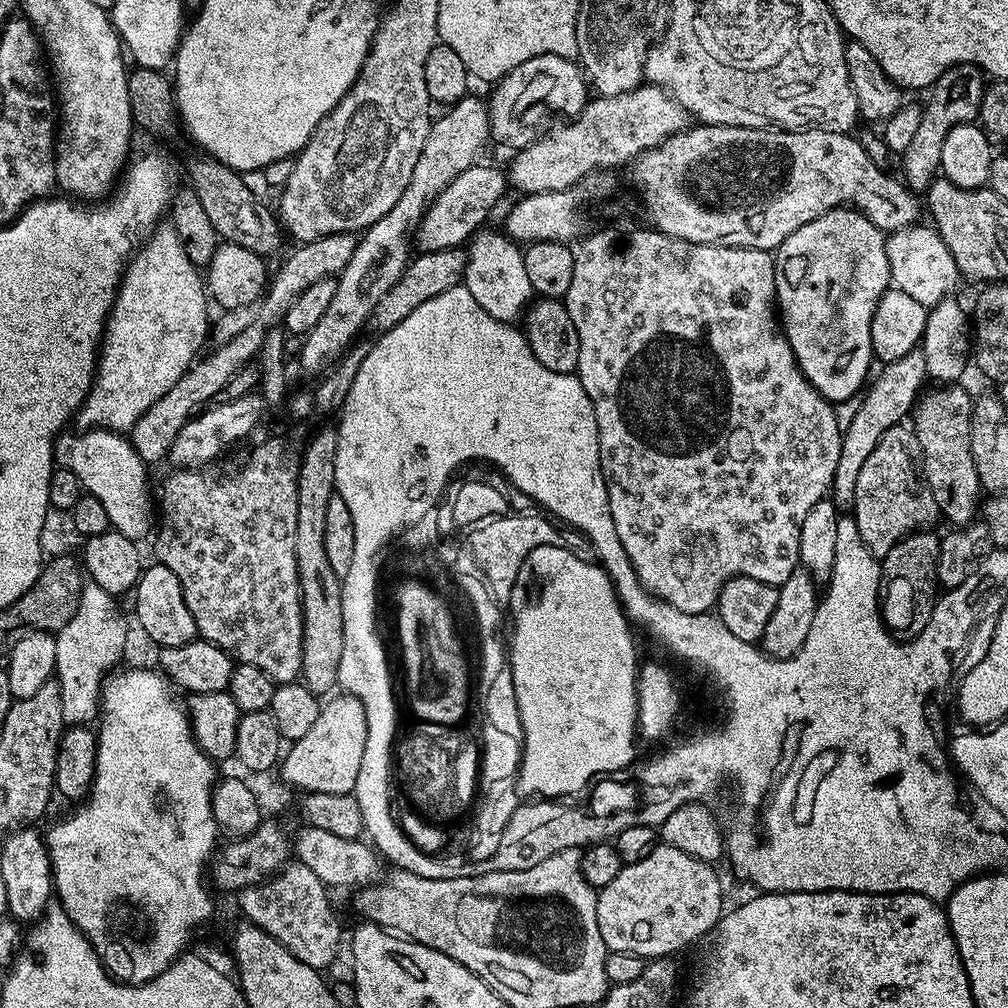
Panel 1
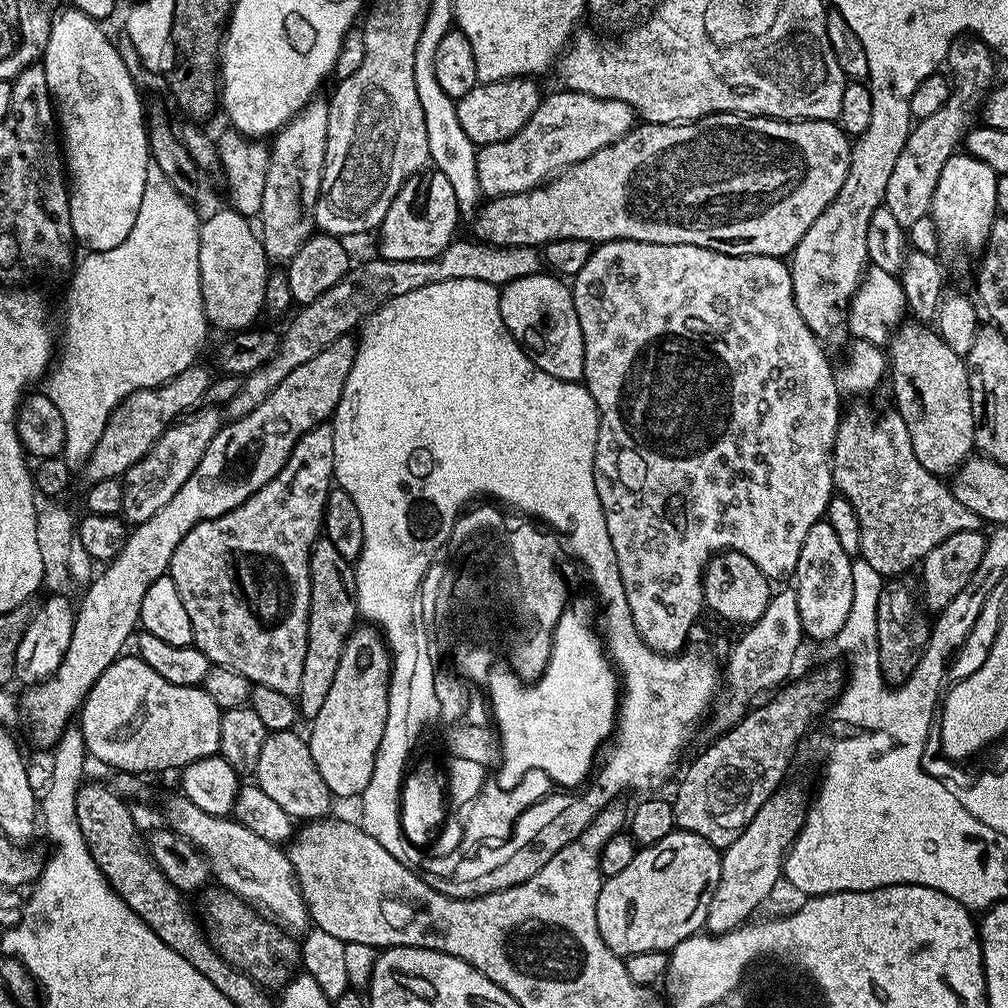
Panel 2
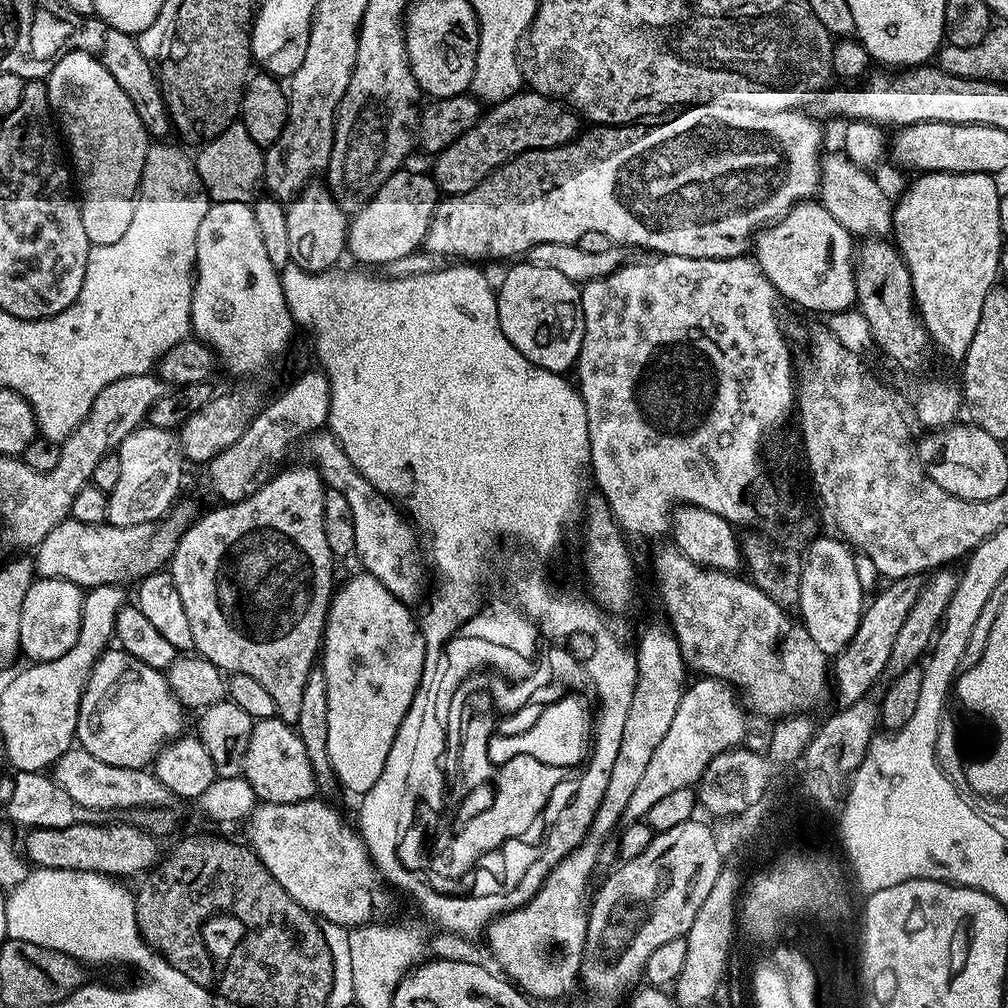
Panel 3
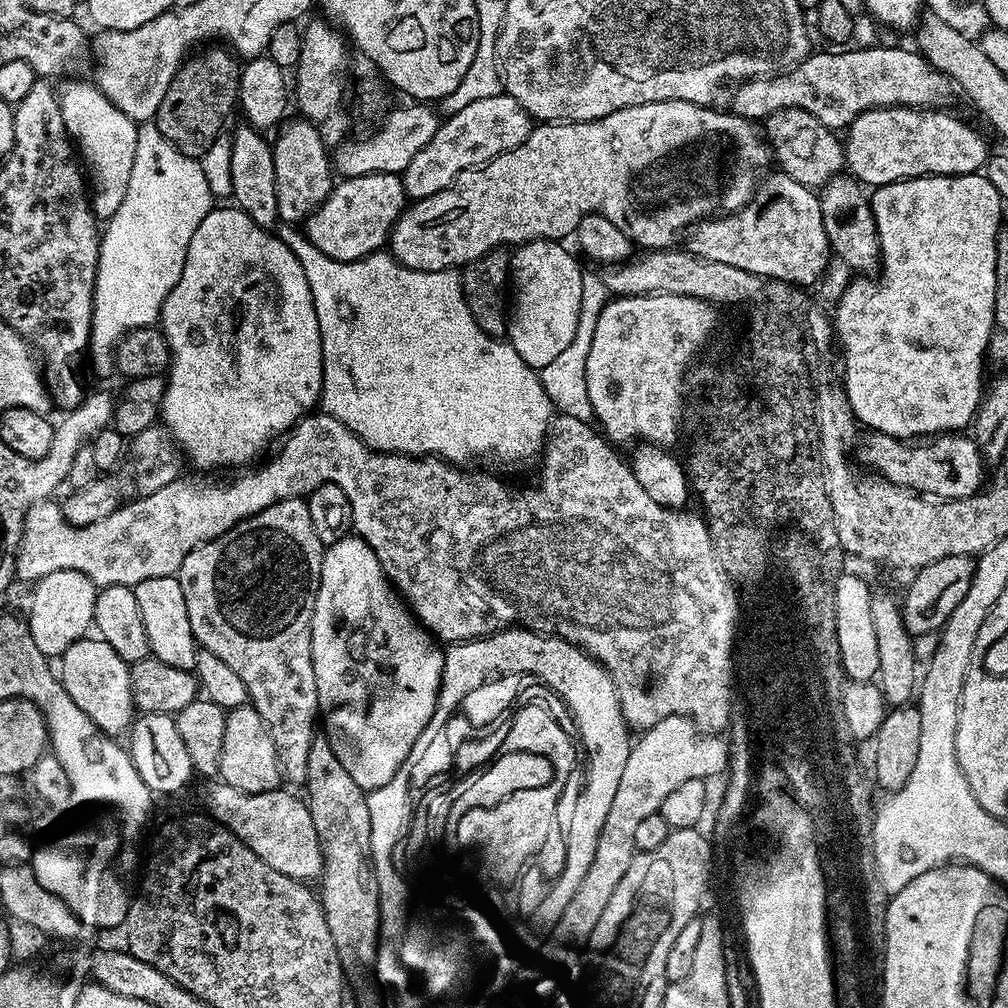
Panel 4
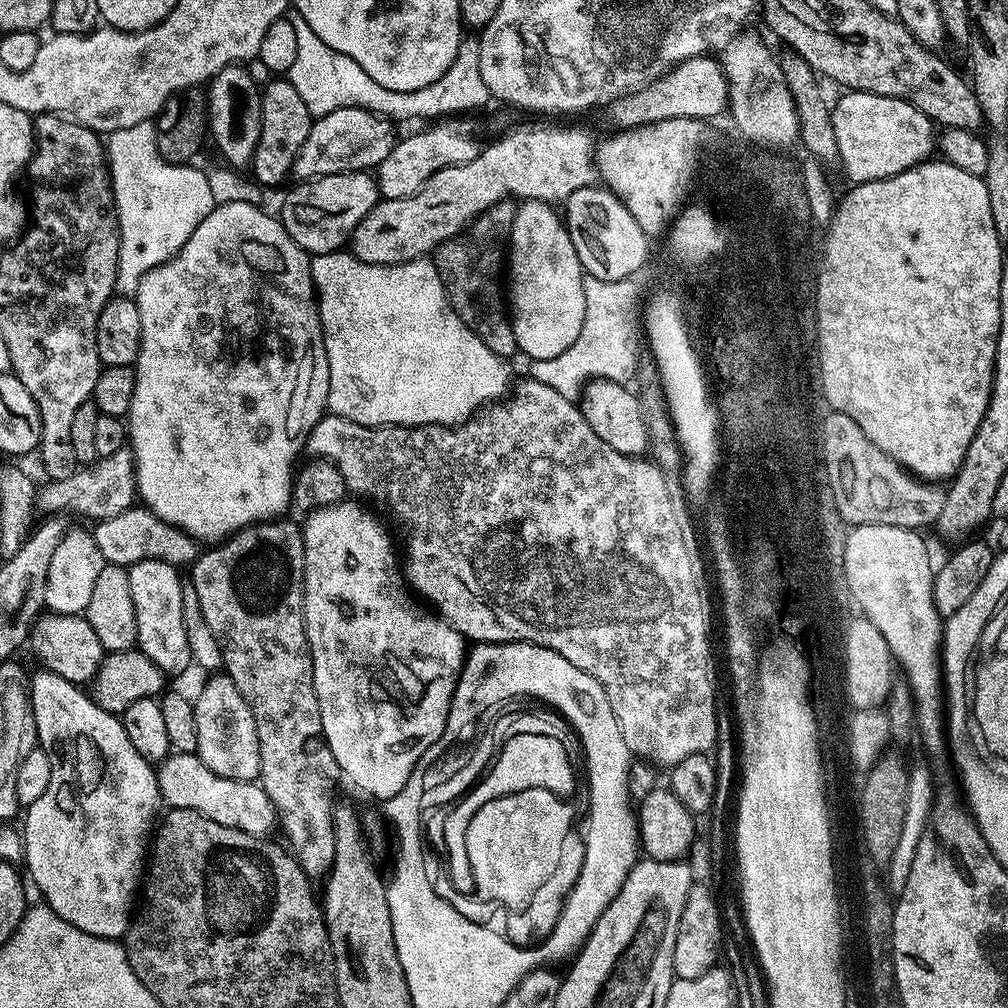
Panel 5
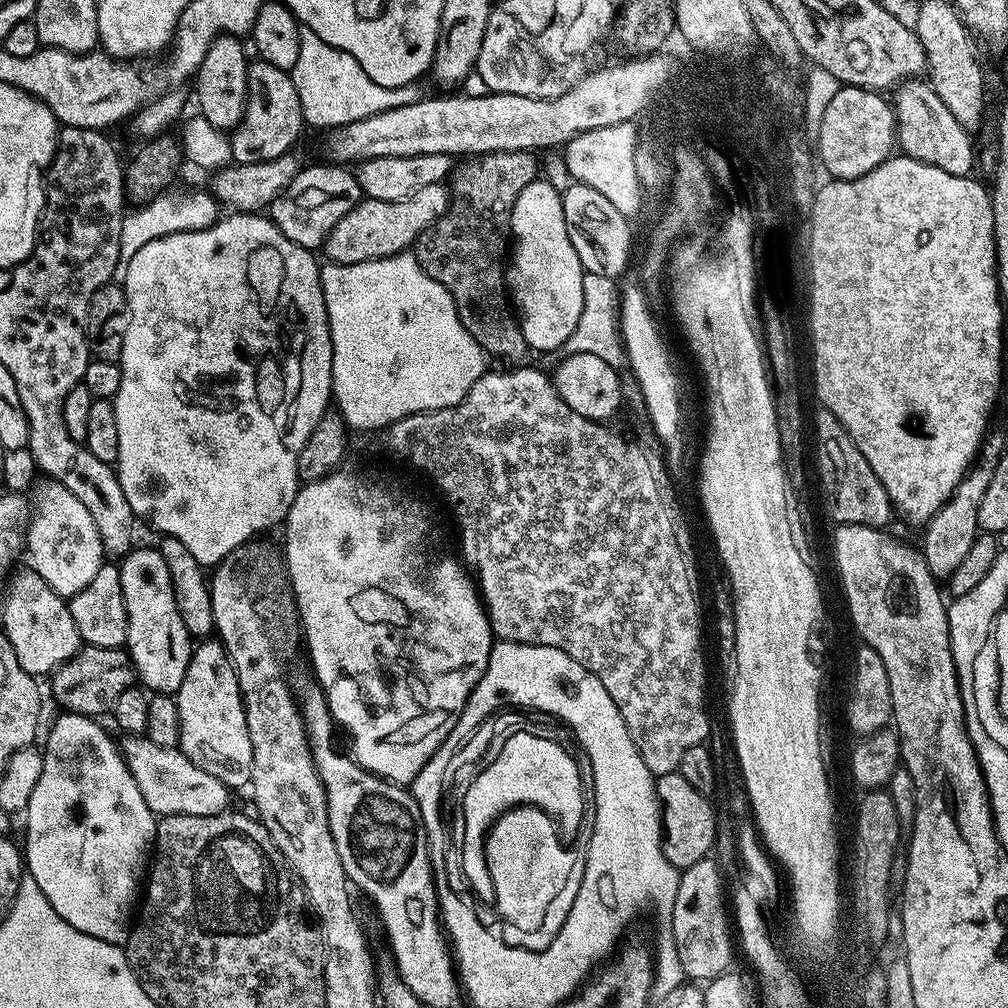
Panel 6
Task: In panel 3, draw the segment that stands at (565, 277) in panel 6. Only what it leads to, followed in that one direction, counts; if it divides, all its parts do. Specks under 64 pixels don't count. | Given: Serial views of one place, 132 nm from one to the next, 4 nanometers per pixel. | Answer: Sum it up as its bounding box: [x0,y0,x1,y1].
[496,262,584,373]

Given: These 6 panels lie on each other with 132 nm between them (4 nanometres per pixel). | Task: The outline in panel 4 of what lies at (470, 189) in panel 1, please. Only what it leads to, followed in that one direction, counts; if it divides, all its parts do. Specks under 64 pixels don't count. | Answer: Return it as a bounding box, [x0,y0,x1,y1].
[306,172,405,262]

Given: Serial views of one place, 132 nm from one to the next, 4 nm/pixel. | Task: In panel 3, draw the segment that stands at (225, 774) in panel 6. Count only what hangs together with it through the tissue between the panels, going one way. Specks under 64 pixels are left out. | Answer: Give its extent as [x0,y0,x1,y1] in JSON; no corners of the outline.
[242,715,318,804]

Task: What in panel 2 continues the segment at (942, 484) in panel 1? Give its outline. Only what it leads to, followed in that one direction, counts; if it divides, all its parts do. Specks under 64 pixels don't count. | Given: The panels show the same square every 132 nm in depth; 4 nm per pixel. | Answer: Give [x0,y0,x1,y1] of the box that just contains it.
[886,322,974,477]

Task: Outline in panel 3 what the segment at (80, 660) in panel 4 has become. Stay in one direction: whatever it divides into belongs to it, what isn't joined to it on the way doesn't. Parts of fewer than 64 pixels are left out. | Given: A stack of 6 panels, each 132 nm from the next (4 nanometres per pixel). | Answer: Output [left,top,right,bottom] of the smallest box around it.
[76,647,185,768]

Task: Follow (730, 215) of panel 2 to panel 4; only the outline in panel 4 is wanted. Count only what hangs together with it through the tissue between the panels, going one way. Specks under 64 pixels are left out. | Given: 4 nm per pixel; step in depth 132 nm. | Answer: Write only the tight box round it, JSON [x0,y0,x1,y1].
[390,100,770,272]

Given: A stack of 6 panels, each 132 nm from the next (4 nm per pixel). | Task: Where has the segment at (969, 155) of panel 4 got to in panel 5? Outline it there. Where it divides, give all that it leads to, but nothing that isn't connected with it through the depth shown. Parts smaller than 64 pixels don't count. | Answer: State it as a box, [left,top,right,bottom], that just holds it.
[831,90,938,184]

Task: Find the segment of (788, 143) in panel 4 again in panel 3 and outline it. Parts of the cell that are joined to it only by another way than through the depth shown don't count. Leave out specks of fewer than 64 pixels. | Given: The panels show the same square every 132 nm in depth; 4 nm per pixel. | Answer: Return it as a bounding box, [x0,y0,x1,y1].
[818,151,893,238]

